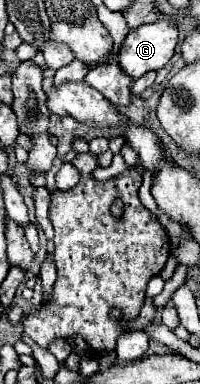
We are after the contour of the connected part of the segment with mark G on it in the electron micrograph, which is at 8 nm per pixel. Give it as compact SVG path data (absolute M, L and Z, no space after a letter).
M173 21L145 23L125 37L119 51L119 65L133 79L139 79L147 71L159 71L173 57L177 39L179 31Z

